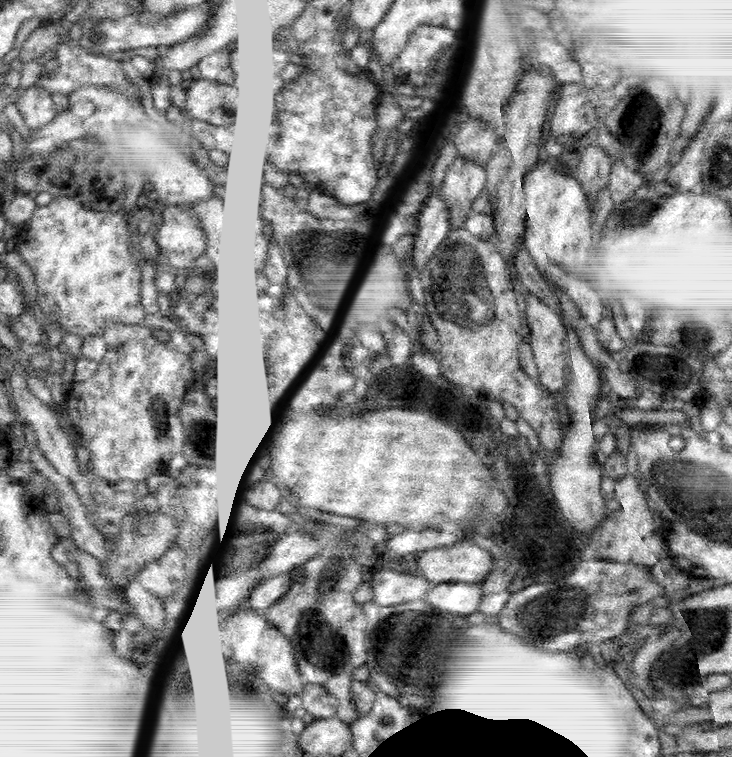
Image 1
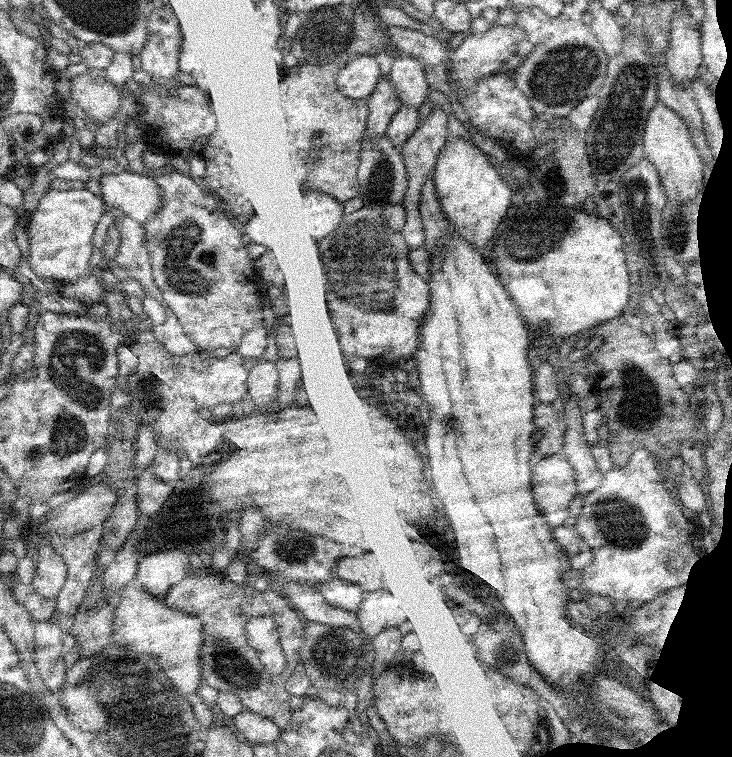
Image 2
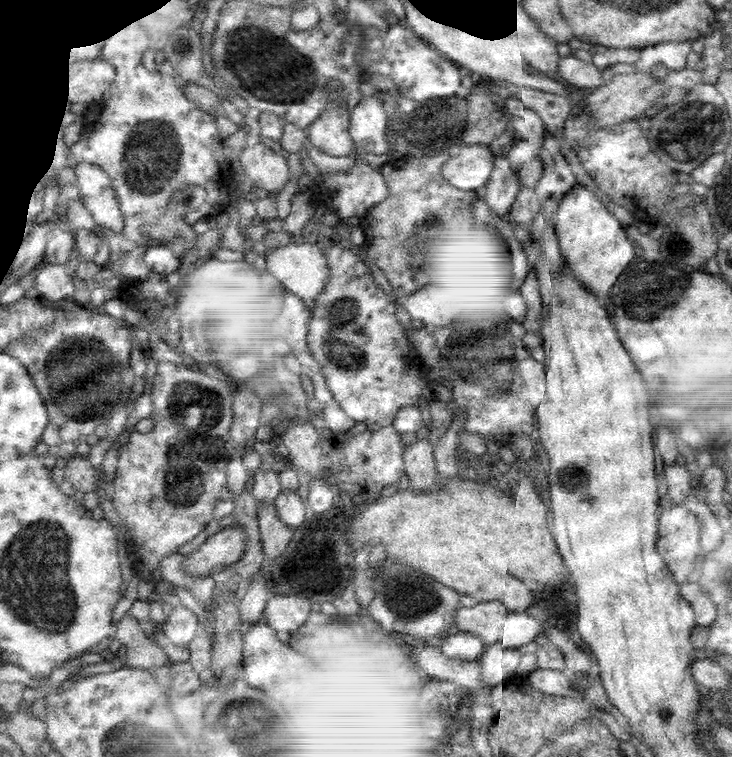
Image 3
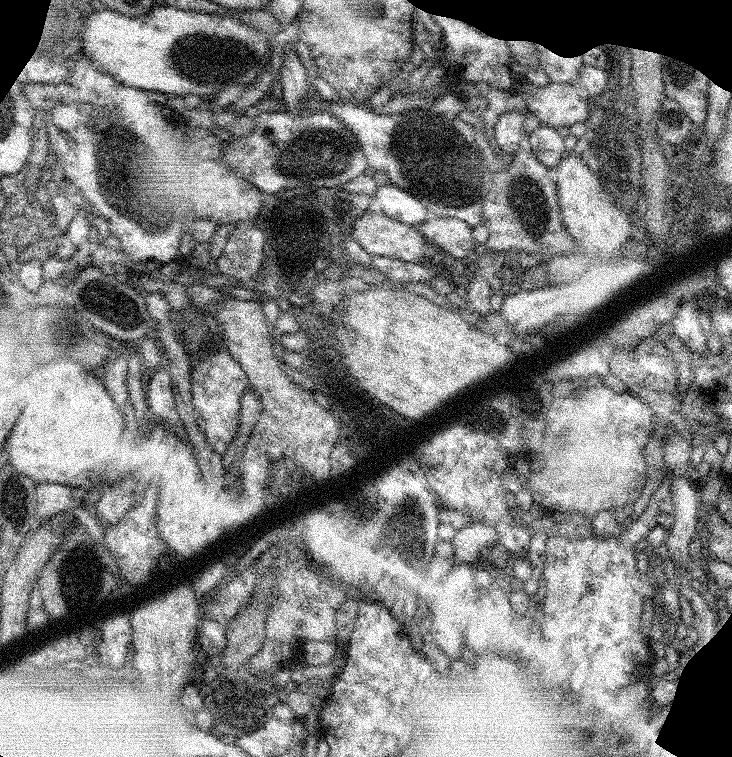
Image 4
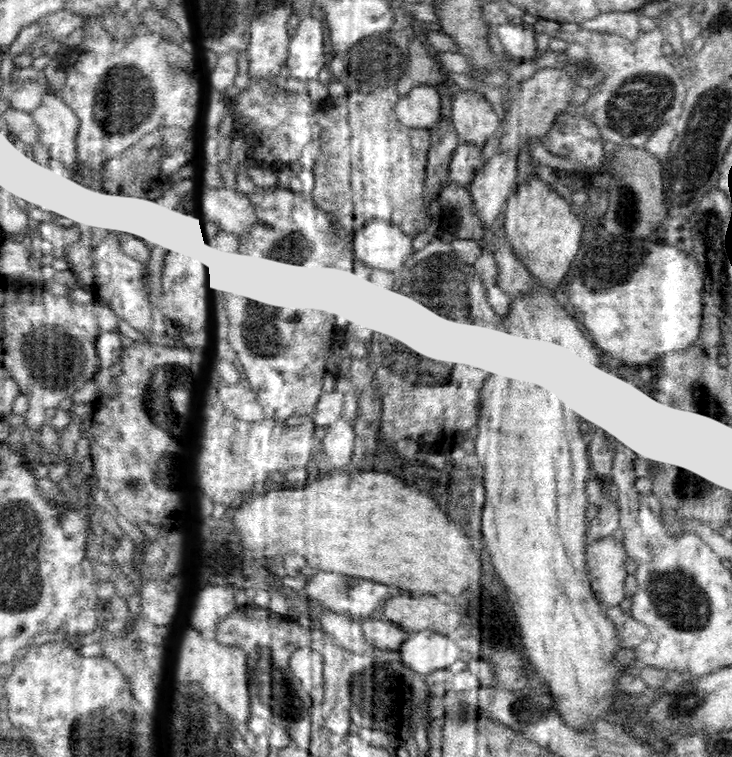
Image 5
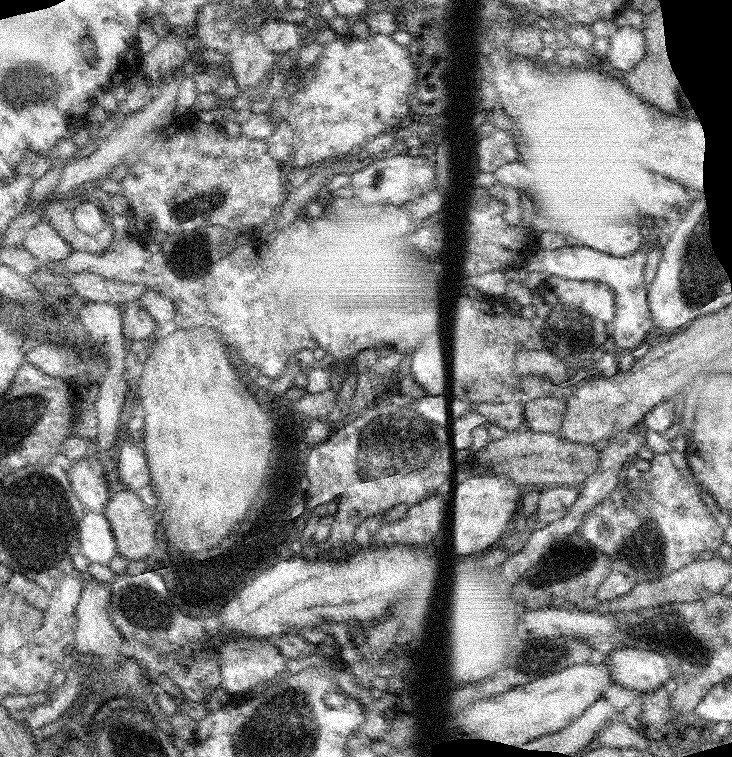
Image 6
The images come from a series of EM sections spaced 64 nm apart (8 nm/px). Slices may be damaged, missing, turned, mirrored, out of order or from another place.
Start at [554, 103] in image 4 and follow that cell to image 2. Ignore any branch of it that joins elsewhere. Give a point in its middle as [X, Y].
[262, 730]

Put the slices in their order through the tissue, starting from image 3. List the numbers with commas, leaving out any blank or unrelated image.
3, 2, 5, 6, 1, 4

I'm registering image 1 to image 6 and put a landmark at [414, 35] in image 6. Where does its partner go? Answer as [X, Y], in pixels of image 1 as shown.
[45, 186]

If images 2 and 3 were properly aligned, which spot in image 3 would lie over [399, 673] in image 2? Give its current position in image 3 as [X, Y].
[514, 693]

